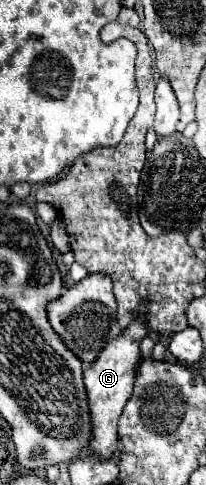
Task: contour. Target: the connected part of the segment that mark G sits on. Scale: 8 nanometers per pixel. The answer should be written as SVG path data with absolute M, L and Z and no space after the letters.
M137 318L129 324L129 328L111 340L97 356L93 364L89 364L83 370L83 382L85 392L89 400L89 414L91 414L91 442L83 450L87 456L97 456L101 460L109 460L119 450L119 436L117 436L117 420L123 412L125 402L129 400L129 394L133 392L133 378L135 378L135 364L139 364L139 342L147 336L147 326L143 318Z

